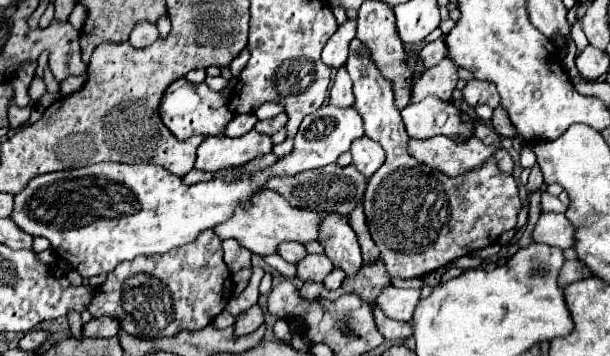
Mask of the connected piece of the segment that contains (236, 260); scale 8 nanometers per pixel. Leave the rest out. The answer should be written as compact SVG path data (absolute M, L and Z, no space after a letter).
M226 239L222 243L224 243L222 245L224 247L224 261L232 273L236 273L236 269L240 271L242 267L250 267L252 253L248 249L242 249L238 245L238 241L230 241L230 239Z

